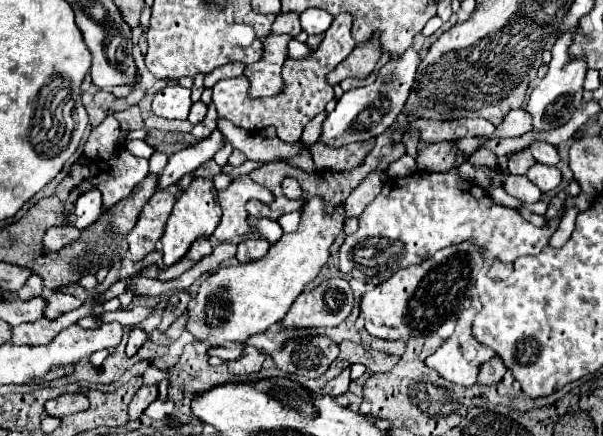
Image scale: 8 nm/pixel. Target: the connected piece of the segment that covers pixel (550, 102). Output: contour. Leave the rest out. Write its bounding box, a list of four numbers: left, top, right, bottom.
[525,25,587,131]

